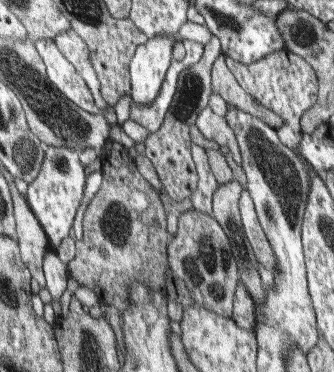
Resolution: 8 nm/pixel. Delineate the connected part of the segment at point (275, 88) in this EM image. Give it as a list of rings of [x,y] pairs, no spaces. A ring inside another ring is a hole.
[[[278,49],[252,64],[242,64],[224,54],[228,69],[236,77],[239,85],[251,94],[260,104],[275,112],[284,123],[276,129],[280,142],[298,153],[298,146],[303,138],[300,119],[302,113],[310,108],[318,98],[318,78],[312,69],[300,56],[288,49]]]

